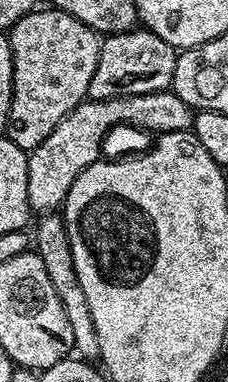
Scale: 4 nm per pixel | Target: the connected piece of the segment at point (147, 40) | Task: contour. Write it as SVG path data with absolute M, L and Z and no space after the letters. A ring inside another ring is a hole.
M139 26L133 32L115 32L102 40L96 74L92 74L91 100L111 100L121 96L152 94L167 91L173 85L178 52L171 44L156 34Z

